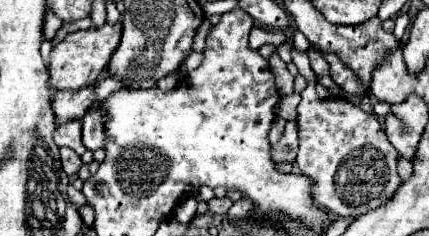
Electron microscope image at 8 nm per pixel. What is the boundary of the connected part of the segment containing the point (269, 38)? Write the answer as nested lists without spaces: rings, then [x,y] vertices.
[[[257,26],[251,30],[251,48],[253,50],[257,50],[263,44],[279,46],[285,40],[287,40],[285,32],[269,32],[269,30],[263,30],[263,28],[257,28]]]

